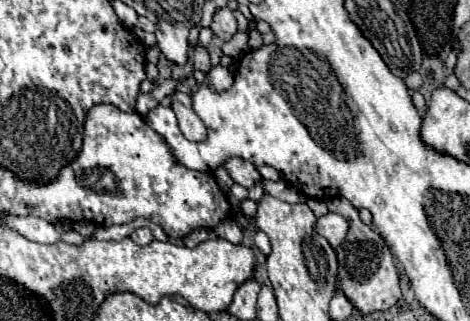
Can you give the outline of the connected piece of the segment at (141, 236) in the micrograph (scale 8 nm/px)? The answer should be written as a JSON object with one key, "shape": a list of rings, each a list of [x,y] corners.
{"shape":[[[139,227],[137,231],[133,231],[131,239],[133,239],[135,243],[139,243],[139,245],[149,245],[155,237],[153,237],[153,233],[151,233],[149,227]]]}

